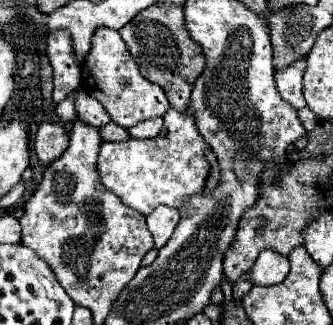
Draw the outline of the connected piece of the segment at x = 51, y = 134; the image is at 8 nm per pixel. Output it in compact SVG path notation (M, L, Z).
M44 120L34 136L34 152L42 164L52 164L68 148L68 130L60 122Z

